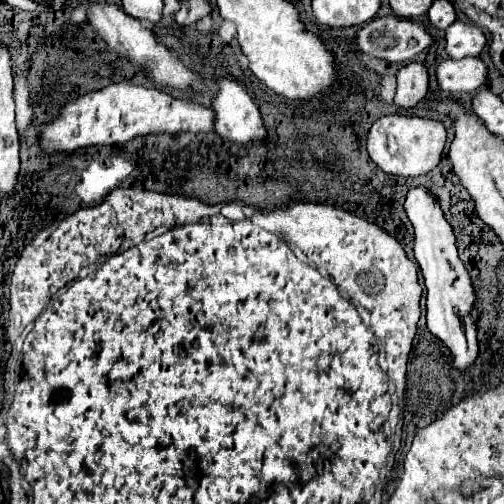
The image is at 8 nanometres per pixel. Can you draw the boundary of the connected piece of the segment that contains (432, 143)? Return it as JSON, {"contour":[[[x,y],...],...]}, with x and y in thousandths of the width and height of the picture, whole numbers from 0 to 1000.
{"contour":[[[774,226],[750,234],[730,266],[730,306],[738,321],[766,345],[821,353],[861,337],[877,313],[885,286],[885,258],[881,246],[853,234],[829,230],[794,230]]]}

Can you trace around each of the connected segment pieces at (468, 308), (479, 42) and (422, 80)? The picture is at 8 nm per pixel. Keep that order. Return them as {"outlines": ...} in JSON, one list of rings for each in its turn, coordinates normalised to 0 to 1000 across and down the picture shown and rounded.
{"outlines":[[[[837,369],[813,373],[802,413],[806,413],[806,425],[810,425],[821,456],[825,456],[821,512],[833,528],[841,563],[849,571],[849,583],[845,583],[849,655],[889,687],[893,702],[901,706],[905,730],[921,738],[940,722],[940,714],[948,706],[944,643],[937,631],[940,571],[933,563],[933,544],[921,532],[917,516],[909,512],[909,492],[905,492],[905,472],[901,472],[897,448],[881,437],[865,389]]],[[[905,40],[885,60],[885,103],[901,119],[917,119],[929,111],[952,111],[960,87],[964,87],[964,71],[960,71],[956,56],[948,56],[940,48]]],[[[813,123],[786,143],[790,179],[782,190],[782,206],[798,214],[825,214],[833,198],[849,183],[849,139],[837,123]]]]}

